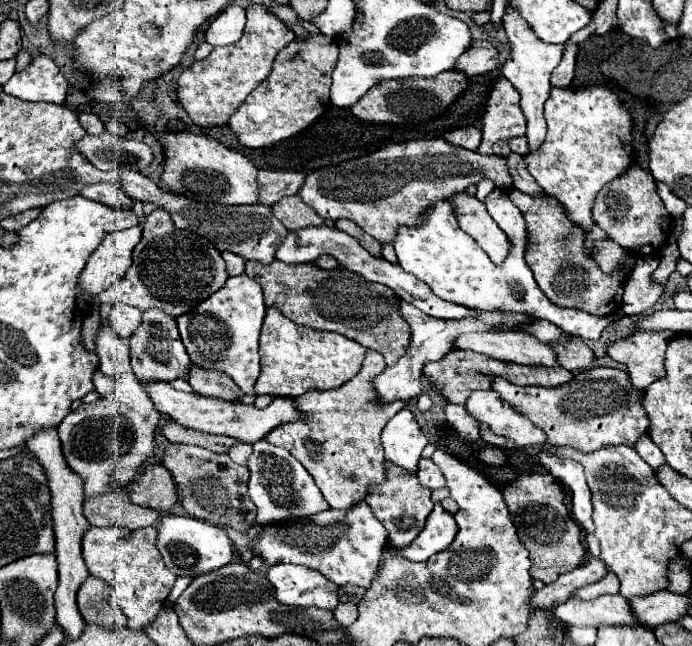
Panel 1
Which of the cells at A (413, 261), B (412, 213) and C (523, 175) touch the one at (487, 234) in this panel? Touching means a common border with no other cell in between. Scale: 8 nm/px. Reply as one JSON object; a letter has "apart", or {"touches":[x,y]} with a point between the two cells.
{"A":{"touches":[476,241]},"B":{"touches":[456,194]},"C":"apart"}

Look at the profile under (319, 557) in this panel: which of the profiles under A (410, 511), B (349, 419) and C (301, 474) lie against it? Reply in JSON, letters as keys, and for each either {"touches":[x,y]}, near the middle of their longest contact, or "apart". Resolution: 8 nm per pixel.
{"A":{"touches":[378,520]},"B":{"touches":[346,509]},"C":{"touches":[295,519]}}

